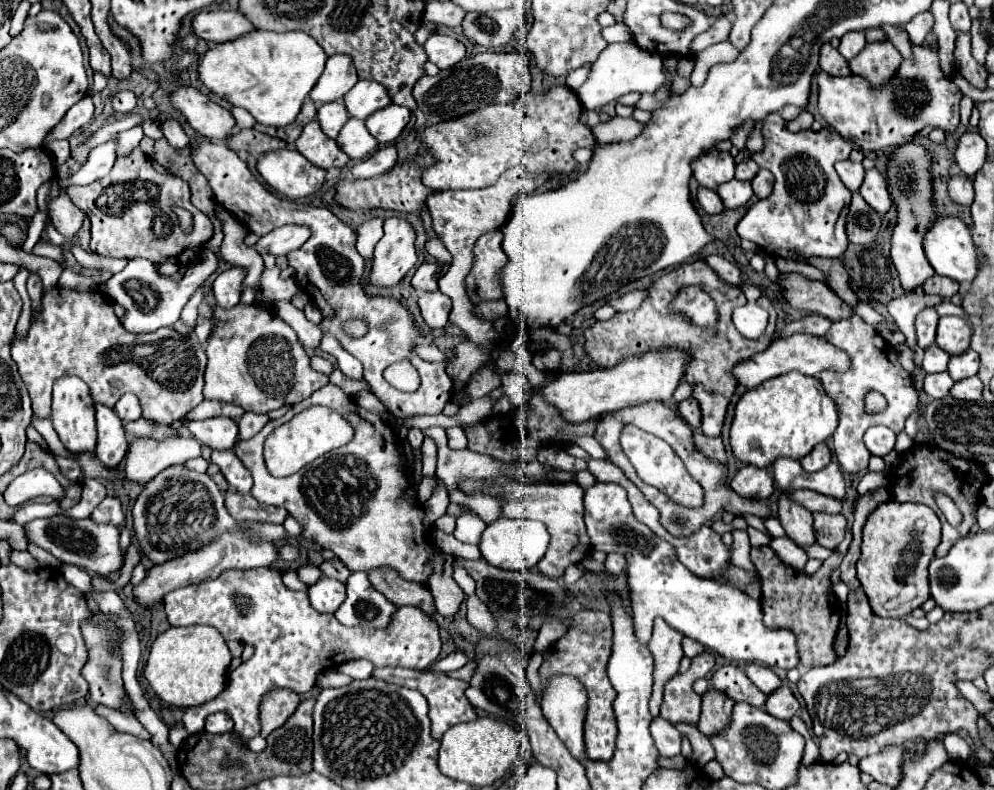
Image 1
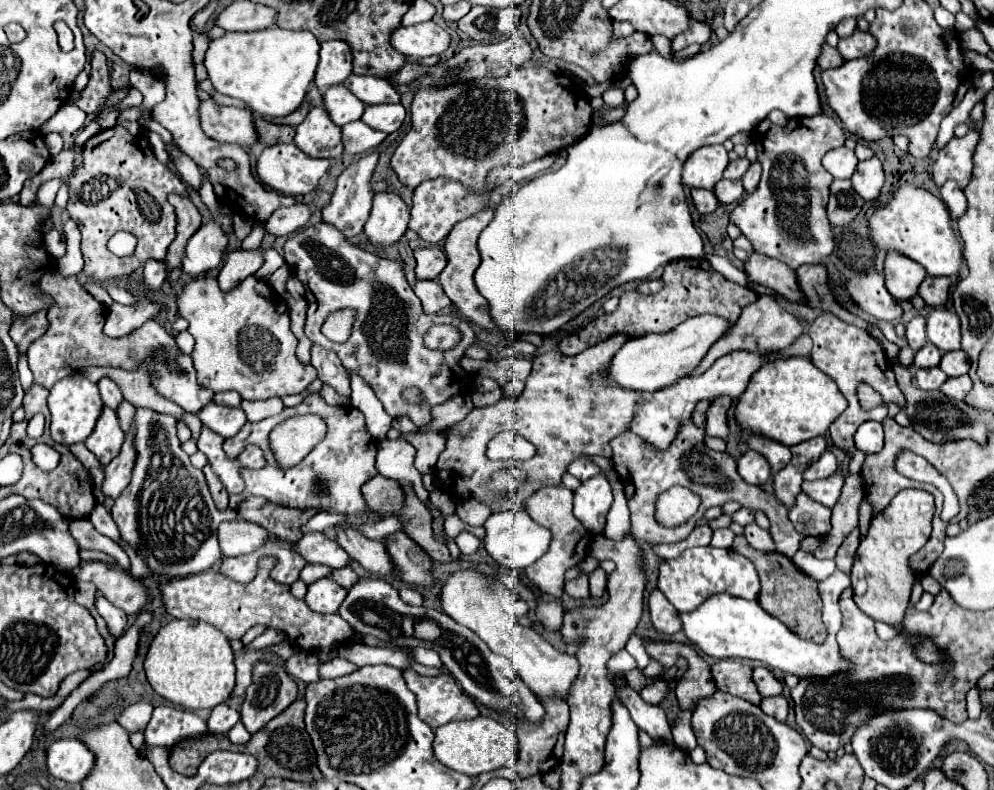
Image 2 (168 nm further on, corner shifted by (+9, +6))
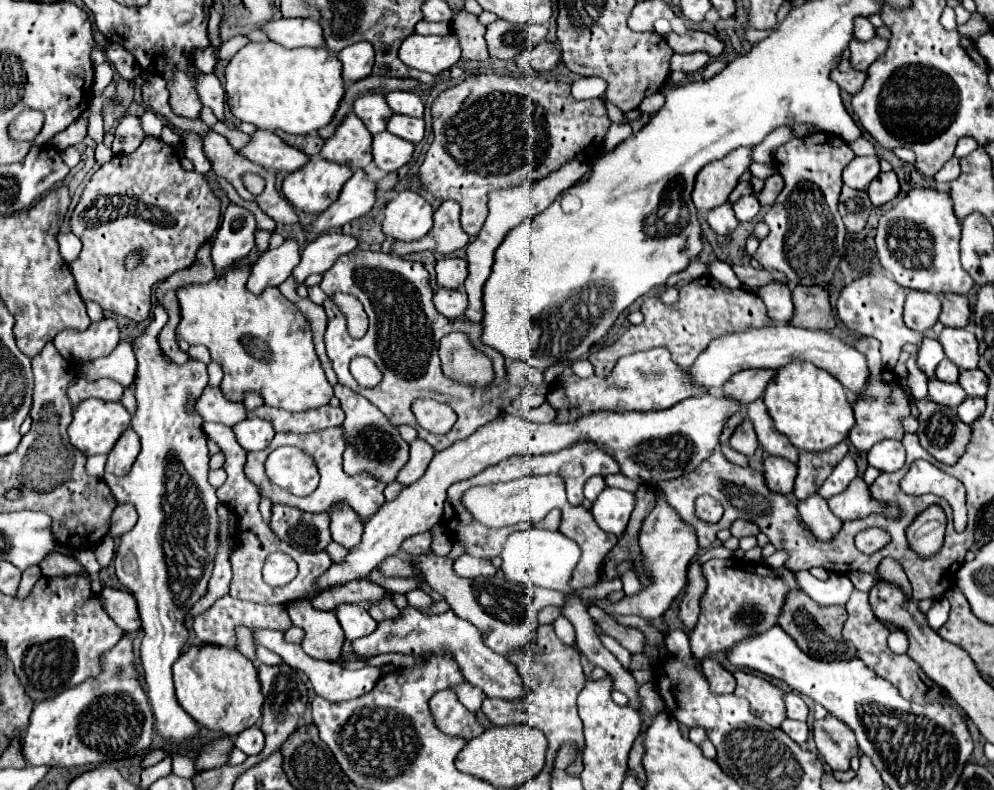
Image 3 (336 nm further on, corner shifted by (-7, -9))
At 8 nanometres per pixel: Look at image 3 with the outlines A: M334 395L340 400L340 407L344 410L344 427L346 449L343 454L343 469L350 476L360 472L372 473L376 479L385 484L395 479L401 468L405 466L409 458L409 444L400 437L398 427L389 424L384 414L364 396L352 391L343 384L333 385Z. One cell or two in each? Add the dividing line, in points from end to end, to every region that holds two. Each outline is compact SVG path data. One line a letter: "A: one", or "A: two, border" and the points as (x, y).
A: one

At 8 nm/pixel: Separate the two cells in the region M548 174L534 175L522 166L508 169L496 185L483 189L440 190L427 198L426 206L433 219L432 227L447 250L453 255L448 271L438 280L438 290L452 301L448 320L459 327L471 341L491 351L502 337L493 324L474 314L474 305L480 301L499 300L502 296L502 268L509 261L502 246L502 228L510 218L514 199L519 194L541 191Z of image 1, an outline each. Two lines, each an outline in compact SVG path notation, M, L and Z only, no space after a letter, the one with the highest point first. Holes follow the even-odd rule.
M522 166L508 169L496 185L483 189L468 190L440 190L427 198L426 206L433 219L432 227L438 238L443 241L447 250L453 255L453 262L448 271L443 271L438 280L438 290L447 295L452 301L452 309L448 320L459 327L471 341L491 351L501 343L502 337L494 330L493 324L483 321L474 314L474 305L466 294L465 278L469 275L474 263L474 244L477 244L481 235L486 232L502 230L510 218L514 199L519 194L533 194L541 191L546 180L551 178L548 174L534 175Z
M502 230L486 232L474 244L474 263L465 278L470 302L499 300L502 296L502 268L509 261L503 251Z

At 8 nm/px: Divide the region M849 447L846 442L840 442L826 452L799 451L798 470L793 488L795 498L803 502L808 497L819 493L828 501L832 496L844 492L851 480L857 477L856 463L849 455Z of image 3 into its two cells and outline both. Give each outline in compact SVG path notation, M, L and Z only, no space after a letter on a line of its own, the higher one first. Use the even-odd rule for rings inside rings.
M840 442L826 452L799 451L797 476L793 493L800 502L819 493L820 486L827 476L834 471L836 465L849 455L849 445Z
M847 455L840 463L836 465L834 471L822 483L819 489L819 495L826 501L836 494L840 494L848 488L852 479L857 477L857 467L854 460Z

